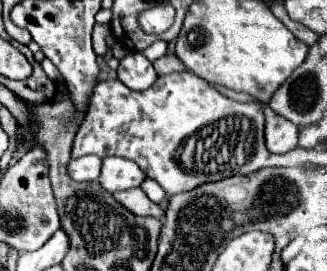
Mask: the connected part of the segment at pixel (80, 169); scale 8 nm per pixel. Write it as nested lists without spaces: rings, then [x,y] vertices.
[[[84,155],[78,159],[70,159],[68,163],[68,175],[74,181],[94,181],[100,175],[100,167],[102,167],[102,159],[96,155]]]

